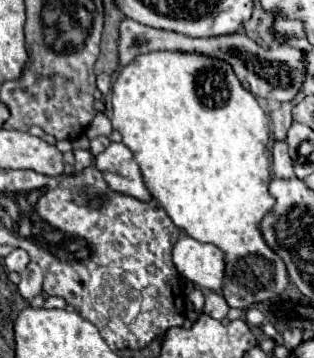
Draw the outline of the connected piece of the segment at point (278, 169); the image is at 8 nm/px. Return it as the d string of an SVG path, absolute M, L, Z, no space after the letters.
M275 142L275 148L273 148L273 174L277 178L295 178L293 162L291 162L291 156L287 154L287 144L285 142Z

